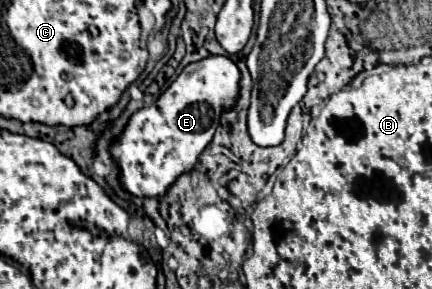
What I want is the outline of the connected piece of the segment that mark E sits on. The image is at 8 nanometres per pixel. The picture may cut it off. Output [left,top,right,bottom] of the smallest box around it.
[110,55,240,197]

